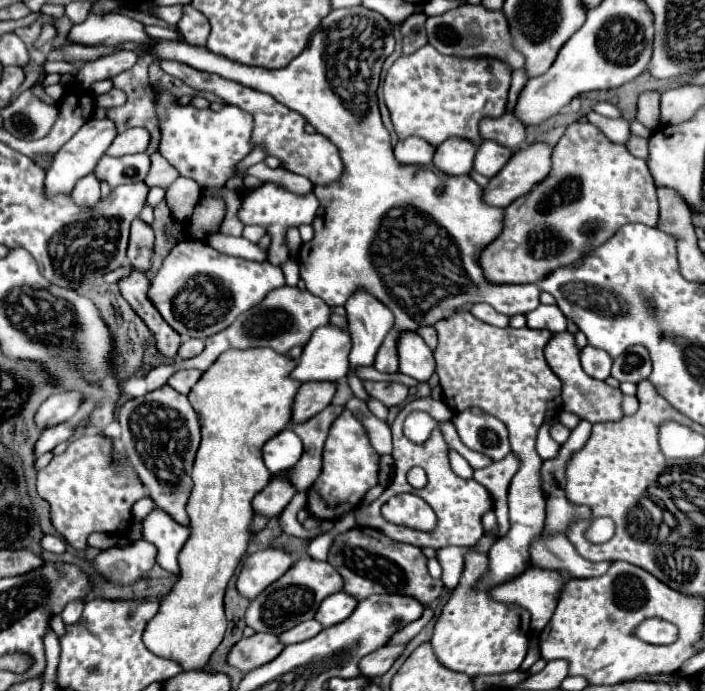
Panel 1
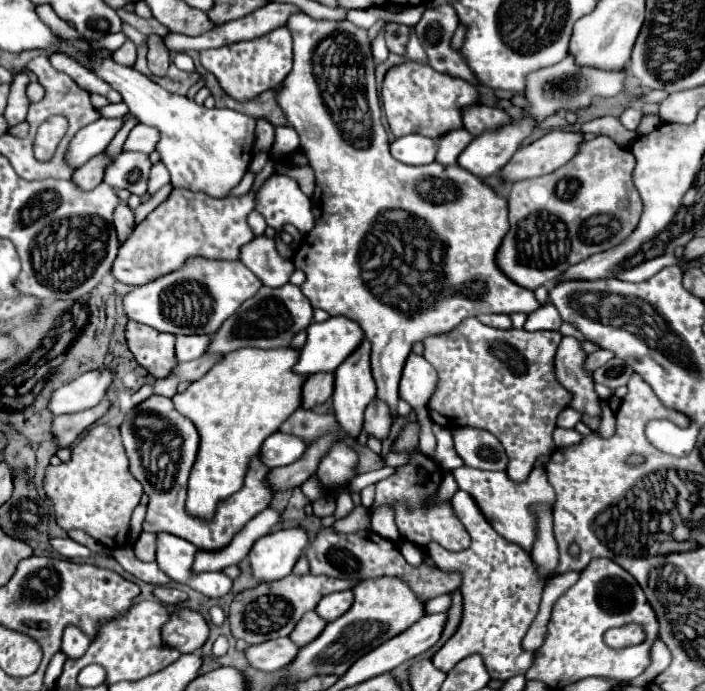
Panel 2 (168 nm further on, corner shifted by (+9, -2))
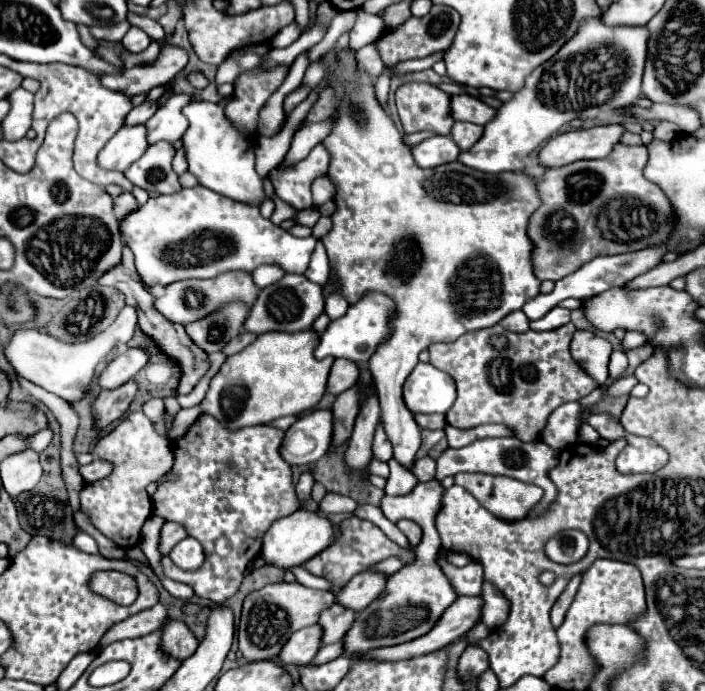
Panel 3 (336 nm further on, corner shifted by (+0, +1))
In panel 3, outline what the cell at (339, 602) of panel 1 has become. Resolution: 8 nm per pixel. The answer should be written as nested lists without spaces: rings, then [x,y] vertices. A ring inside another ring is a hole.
[[[371,570],[359,572],[339,592],[337,600],[339,600],[339,604],[353,606],[353,610],[361,612],[361,610],[365,610],[383,592],[383,588],[387,584],[387,578],[389,576],[387,574],[381,574],[381,572],[371,572]]]

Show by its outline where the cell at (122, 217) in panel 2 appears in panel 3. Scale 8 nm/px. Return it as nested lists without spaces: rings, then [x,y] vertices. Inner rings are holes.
[[[121,192],[115,200],[113,200],[113,212],[117,216],[117,220],[125,218],[125,214],[131,214],[131,210],[135,210],[139,204],[133,198],[131,192]]]

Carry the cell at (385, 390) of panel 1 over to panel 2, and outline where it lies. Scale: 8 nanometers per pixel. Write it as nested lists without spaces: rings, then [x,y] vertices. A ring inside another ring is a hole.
[[[374,397],[370,401],[370,405],[366,407],[364,413],[364,429],[370,435],[376,435],[378,439],[384,439],[388,435],[388,429],[392,425],[392,417],[390,417],[390,405],[378,397]]]

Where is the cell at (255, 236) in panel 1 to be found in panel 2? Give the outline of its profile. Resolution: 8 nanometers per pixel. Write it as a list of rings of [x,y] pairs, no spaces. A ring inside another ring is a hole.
[[[252,211],[252,213],[248,215],[248,225],[250,225],[250,229],[252,229],[252,233],[254,233],[256,237],[262,235],[264,229],[266,229],[266,221],[264,221],[264,217],[262,217],[258,211]]]

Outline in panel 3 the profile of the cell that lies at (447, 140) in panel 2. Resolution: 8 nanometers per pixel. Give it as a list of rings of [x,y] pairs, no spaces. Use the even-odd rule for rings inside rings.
[[[455,122],[451,128],[451,138],[459,146],[459,150],[469,150],[483,134],[483,126],[479,124],[469,124],[469,122]]]

